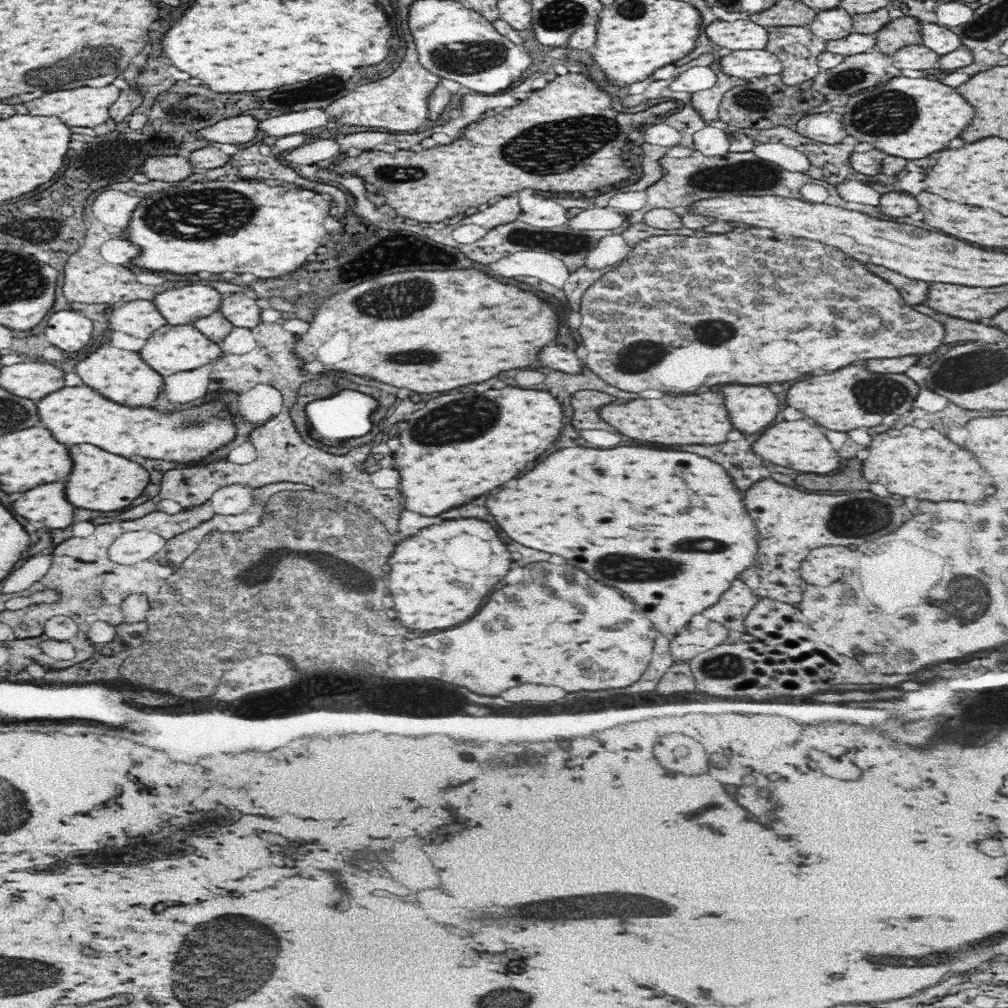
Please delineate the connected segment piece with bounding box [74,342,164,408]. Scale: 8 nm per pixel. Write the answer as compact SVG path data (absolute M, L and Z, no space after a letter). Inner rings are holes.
M104 342L94 354L75 365L75 372L82 378L82 382L102 396L110 396L110 400L118 400L118 404L130 404L130 408L138 408L138 404L152 404L158 398L158 390L164 384L161 373L156 372L138 356L136 352L121 350Z

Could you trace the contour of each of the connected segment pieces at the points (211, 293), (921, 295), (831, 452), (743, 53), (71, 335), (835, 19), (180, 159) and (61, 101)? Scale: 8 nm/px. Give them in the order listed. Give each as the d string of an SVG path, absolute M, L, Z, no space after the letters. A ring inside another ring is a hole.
M195 282L158 293L153 303L167 325L195 324L199 318L219 310L223 295L210 286Z
M864 263L863 266L868 268L868 271L873 275L879 276L893 284L909 305L923 304L925 302L929 283L908 278L886 267L879 267L872 263Z
M796 420L796 422L778 422L770 426L768 430L756 440L754 452L786 468L794 468L800 472L816 472L816 474L828 474L832 470L838 470L840 458L828 438L822 434L818 426L812 426L808 420Z
M733 50L730 54L718 57L720 69L727 75L748 82L751 78L781 74L783 64L771 52L764 50Z
M60 310L46 322L46 337L52 345L63 351L77 354L88 342L92 342L93 322L81 312Z
M838 6L818 11L808 27L820 38L838 40L853 33L853 20L847 10Z
M185 152L168 156L150 156L142 162L140 172L149 180L178 182L188 178L195 170Z
M112 83L102 87L74 87L61 91L46 91L38 100L23 102L30 114L42 114L42 116L57 116L68 126L86 126L94 128L98 124L104 124L109 118L110 105L119 98L118 88Z

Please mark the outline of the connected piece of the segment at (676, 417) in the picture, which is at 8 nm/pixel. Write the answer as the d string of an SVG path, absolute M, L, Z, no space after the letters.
M704 392L694 396L664 396L658 400L636 398L627 402L610 402L598 408L600 416L630 438L656 444L722 444L732 430L724 398L718 392Z

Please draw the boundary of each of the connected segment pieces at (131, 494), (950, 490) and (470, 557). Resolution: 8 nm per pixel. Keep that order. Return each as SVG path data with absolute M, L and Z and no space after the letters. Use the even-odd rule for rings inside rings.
M92 444L70 446L70 456L74 456L74 472L68 476L70 480L66 482L66 496L70 496L70 504L78 508L100 512L120 510L132 502L130 498L138 498L148 484L148 472L140 464L104 452Z
M904 426L902 430L888 430L878 434L870 444L870 456L864 462L864 478L868 482L880 482L890 492L900 494L904 498L918 498L918 500L976 500L968 492L974 484L982 482L982 468L976 462L974 454L966 448L954 444L944 434L936 430L920 430L914 426ZM962 478L968 486L952 486L952 480Z
M444 520L442 524L422 528L422 532L396 544L396 550L390 556L390 594L394 600L394 610L398 612L398 620L402 620L406 628L422 632L456 626L478 612L488 592L494 590L494 586L506 576L510 564L512 560L506 550L506 544L500 542L498 532L484 520Z

